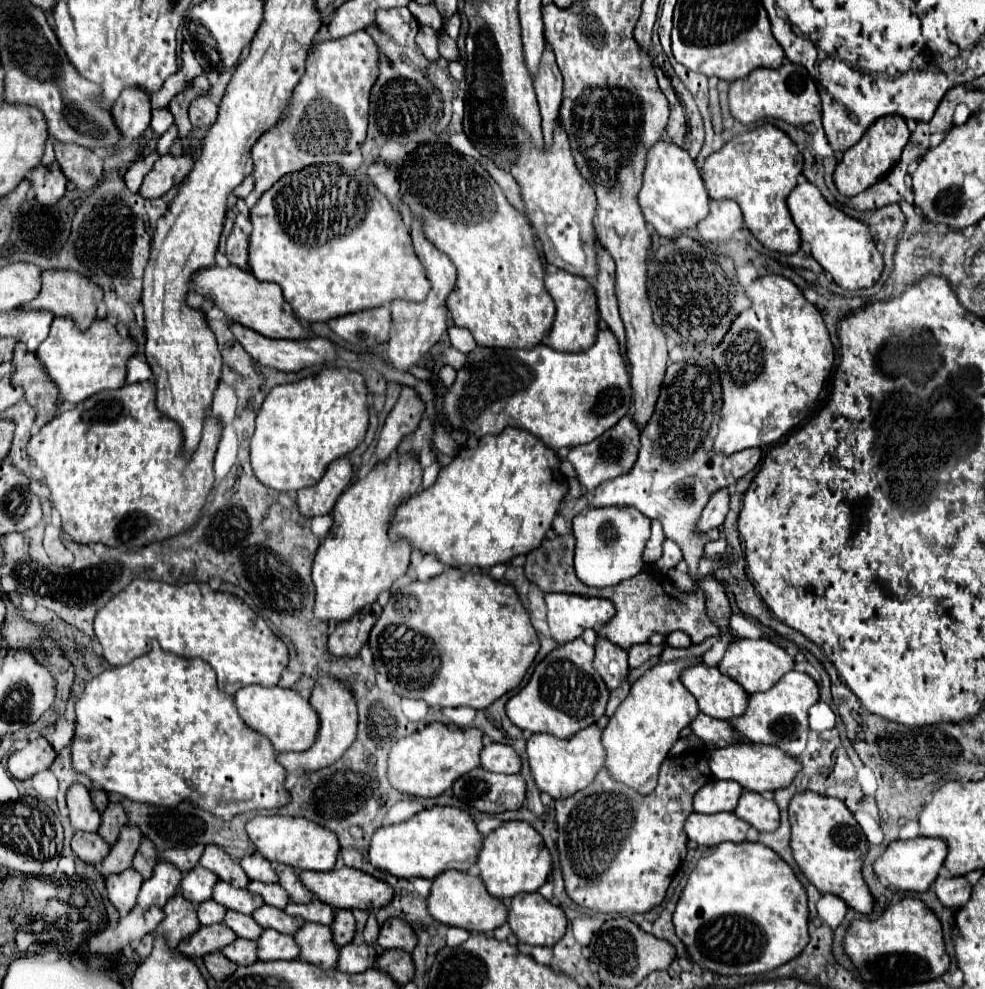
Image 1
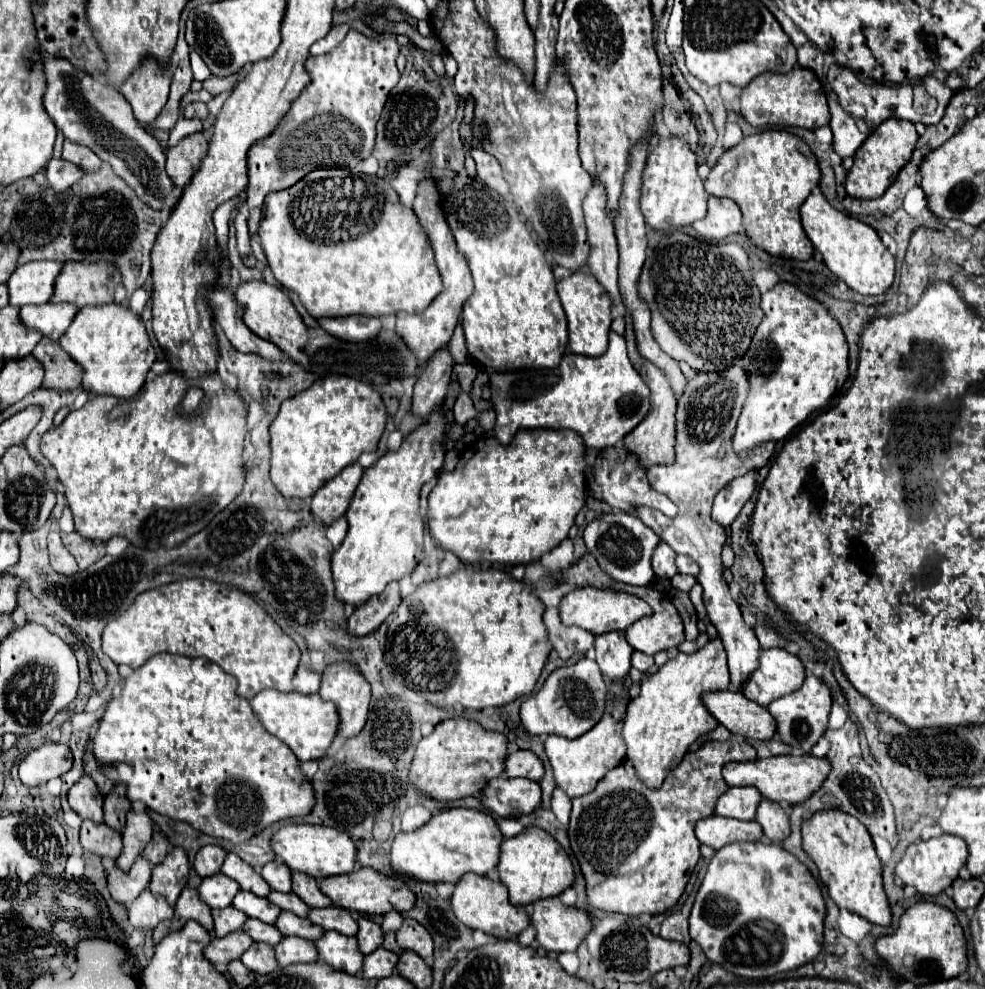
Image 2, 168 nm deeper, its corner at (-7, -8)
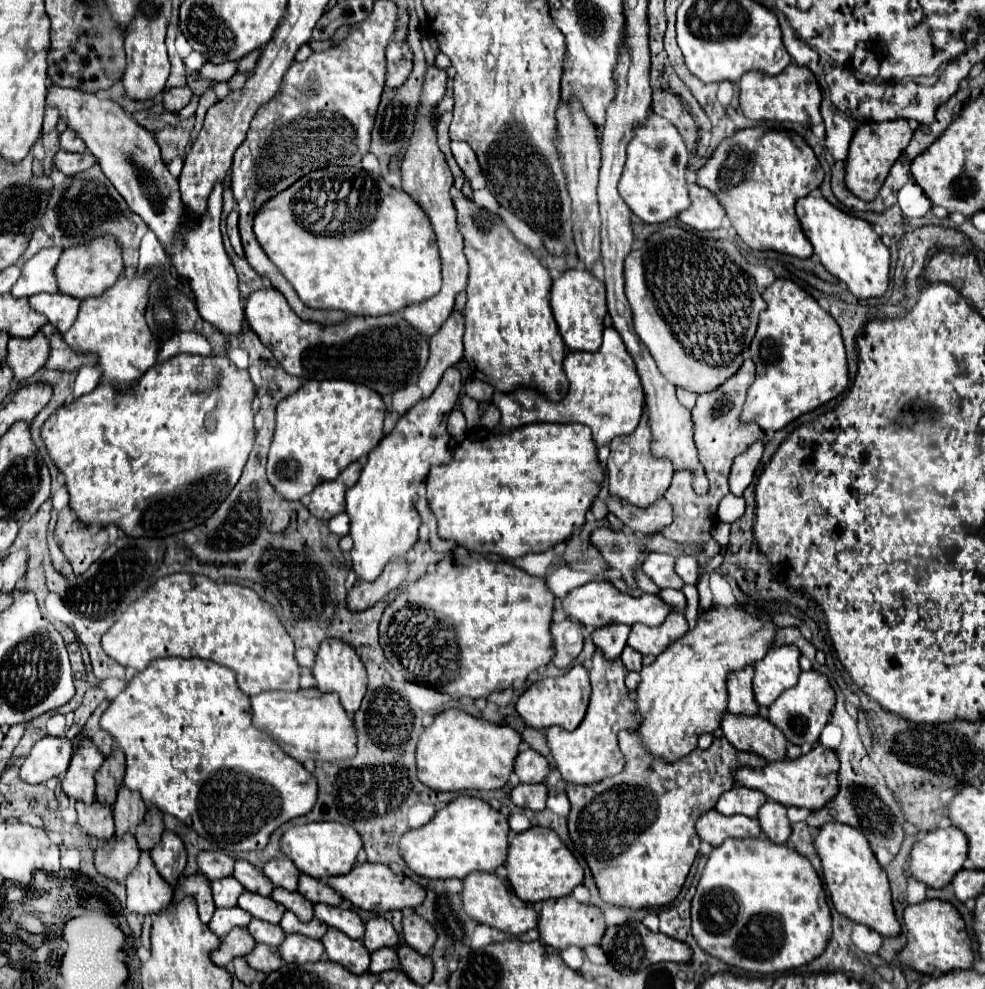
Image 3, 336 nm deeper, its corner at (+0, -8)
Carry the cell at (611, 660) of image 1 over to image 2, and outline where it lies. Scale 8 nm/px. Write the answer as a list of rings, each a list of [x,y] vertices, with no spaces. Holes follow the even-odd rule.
[[[611,631],[611,633],[597,635],[597,637],[595,637],[595,651],[597,651],[595,661],[597,661],[603,677],[605,677],[609,683],[619,683],[619,681],[623,681],[623,679],[629,675],[633,647],[627,643],[623,631]]]

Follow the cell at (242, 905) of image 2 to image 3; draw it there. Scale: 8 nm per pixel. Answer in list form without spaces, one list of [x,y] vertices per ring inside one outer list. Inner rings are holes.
[[[244,891],[238,899],[238,907],[248,911],[256,919],[264,919],[268,923],[278,923],[284,915],[284,905],[272,901],[272,897],[262,897],[252,891]]]

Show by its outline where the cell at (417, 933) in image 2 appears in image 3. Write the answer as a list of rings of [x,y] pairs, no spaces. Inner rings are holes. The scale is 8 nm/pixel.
[[[408,913],[402,925],[404,925],[404,941],[418,953],[430,955],[432,945],[436,943],[436,931],[432,929],[432,925],[428,925],[428,921],[424,921],[424,917],[416,913]]]

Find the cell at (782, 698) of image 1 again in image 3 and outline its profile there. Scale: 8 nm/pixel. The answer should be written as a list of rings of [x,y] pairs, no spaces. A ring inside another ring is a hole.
[[[802,671],[798,685],[788,689],[786,693],[782,693],[780,699],[776,699],[770,705],[768,719],[786,735],[786,739],[792,745],[804,745],[804,743],[814,745],[818,741],[824,725],[830,719],[834,703],[836,703],[836,693],[834,693],[828,677],[822,673],[816,673],[816,671]]]

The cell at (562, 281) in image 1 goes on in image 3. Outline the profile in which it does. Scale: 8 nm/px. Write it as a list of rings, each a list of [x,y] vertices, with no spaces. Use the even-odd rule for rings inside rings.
[[[586,269],[564,271],[552,283],[550,307],[558,323],[560,335],[570,351],[598,351],[600,349],[602,331],[604,331],[604,315],[608,311],[606,309],[606,289],[602,281],[598,281]]]

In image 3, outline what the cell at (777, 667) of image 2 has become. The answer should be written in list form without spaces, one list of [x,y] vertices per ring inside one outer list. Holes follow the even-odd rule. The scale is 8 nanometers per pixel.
[[[796,645],[772,647],[768,655],[754,665],[754,697],[766,715],[768,707],[800,677],[800,649]]]

